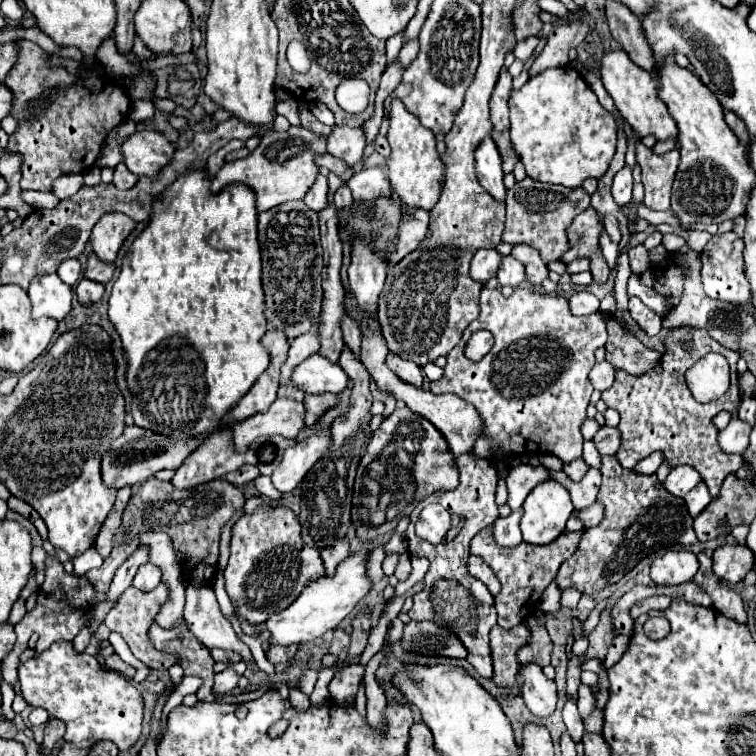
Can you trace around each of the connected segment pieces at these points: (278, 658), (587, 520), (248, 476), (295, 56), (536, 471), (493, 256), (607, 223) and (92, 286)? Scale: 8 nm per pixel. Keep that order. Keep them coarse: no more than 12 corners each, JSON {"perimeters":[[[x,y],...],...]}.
{"perimeters":[[[298,645],[270,647],[266,657],[272,665],[290,661]],[[592,503],[576,515],[584,527],[602,521],[602,505]],[[242,465],[226,473],[224,479],[232,485],[254,481],[260,475],[258,467]],[[293,40],[287,61],[298,73],[310,69],[312,57],[306,43]],[[520,463],[508,469],[508,505],[520,509],[546,469]],[[478,249],[470,263],[472,279],[496,277],[504,257],[496,249]],[[612,215],[604,217],[604,229],[614,243],[622,235]],[[82,279],[76,299],[82,305],[96,303],[104,295],[102,283]]]}

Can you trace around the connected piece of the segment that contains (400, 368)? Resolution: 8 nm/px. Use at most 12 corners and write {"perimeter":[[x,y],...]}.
{"perimeter":[[394,353],[386,365],[406,383],[422,387],[422,369]]}

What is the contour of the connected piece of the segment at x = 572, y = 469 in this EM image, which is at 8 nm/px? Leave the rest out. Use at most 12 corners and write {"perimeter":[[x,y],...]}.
{"perimeter":[[584,459],[564,465],[564,473],[572,481],[580,481],[590,465]]}

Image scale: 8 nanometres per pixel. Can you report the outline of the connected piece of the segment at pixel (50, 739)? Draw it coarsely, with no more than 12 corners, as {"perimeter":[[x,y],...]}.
{"perimeter":[[60,719],[46,723],[42,751],[52,751],[64,733]]}

